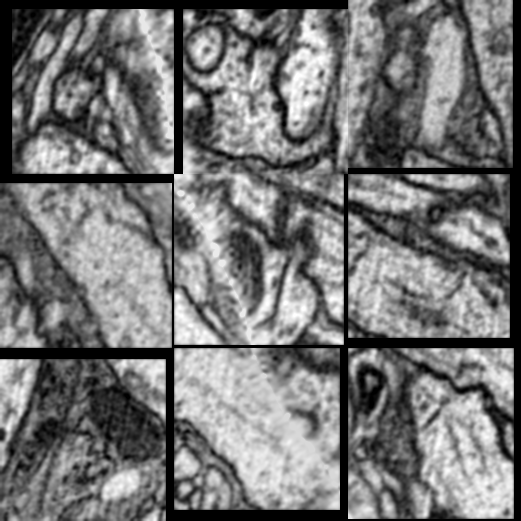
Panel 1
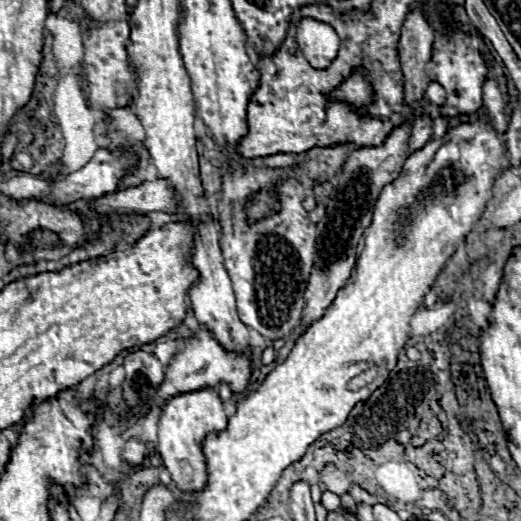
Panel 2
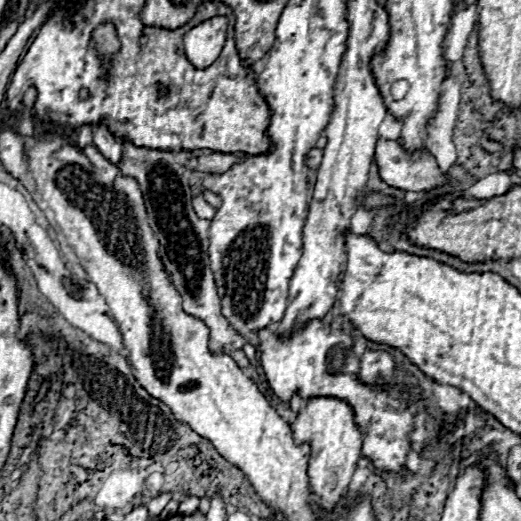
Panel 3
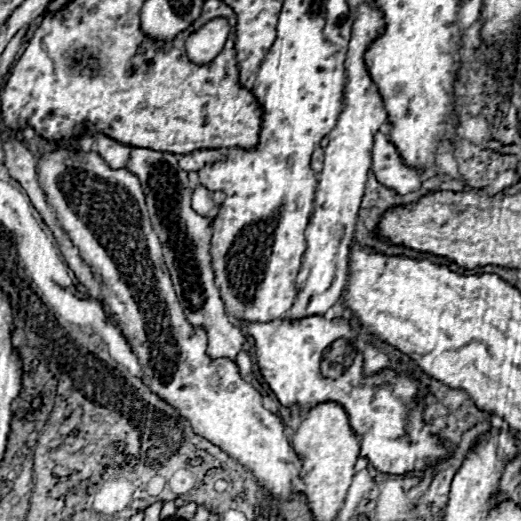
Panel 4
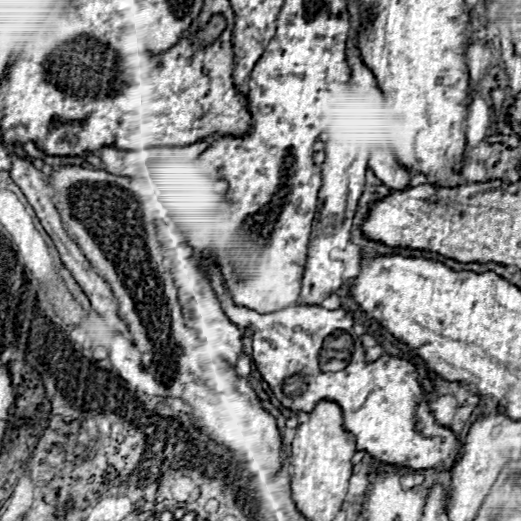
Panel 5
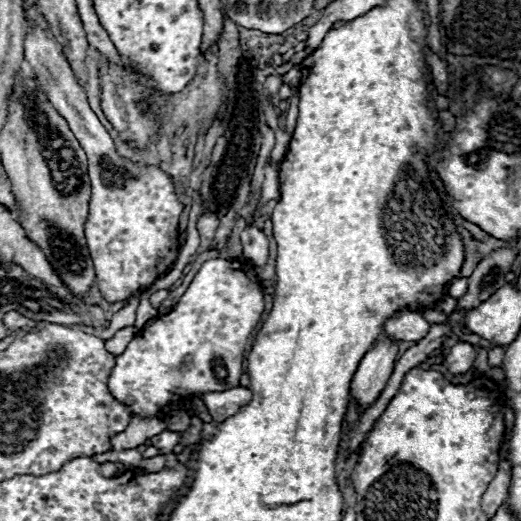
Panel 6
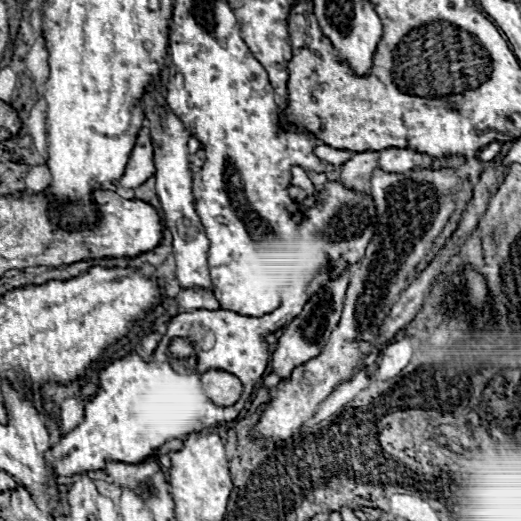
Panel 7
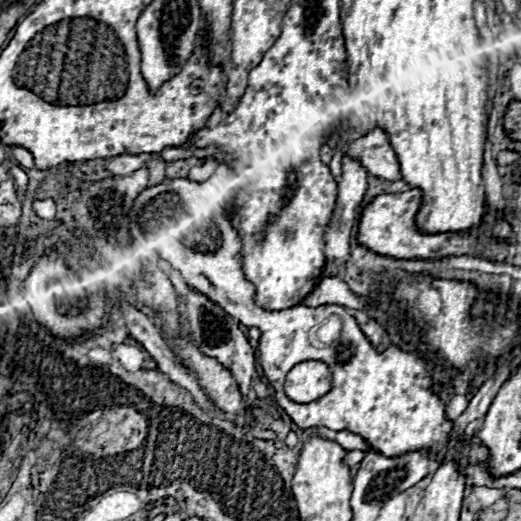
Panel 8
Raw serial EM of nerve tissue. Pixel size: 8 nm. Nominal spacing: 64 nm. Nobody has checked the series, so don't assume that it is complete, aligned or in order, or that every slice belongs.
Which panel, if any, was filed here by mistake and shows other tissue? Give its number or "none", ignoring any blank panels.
6

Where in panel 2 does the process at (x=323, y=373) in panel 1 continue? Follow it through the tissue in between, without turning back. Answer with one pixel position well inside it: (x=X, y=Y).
(x=185, y=421)

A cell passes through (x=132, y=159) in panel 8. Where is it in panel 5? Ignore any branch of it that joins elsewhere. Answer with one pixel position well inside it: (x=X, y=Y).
(x=122, y=165)

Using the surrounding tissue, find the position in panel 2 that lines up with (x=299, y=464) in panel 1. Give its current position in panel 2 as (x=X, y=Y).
(x=217, y=471)

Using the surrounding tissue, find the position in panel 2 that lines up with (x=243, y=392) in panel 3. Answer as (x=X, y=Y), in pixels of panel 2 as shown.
(x=277, y=392)

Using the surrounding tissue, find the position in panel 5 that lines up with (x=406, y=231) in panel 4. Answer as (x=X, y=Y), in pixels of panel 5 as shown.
(x=405, y=225)

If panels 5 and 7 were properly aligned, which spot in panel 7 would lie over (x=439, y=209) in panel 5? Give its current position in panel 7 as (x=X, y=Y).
(x=80, y=215)

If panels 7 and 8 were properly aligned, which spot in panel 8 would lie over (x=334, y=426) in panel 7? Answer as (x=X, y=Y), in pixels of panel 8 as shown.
(x=191, y=424)

